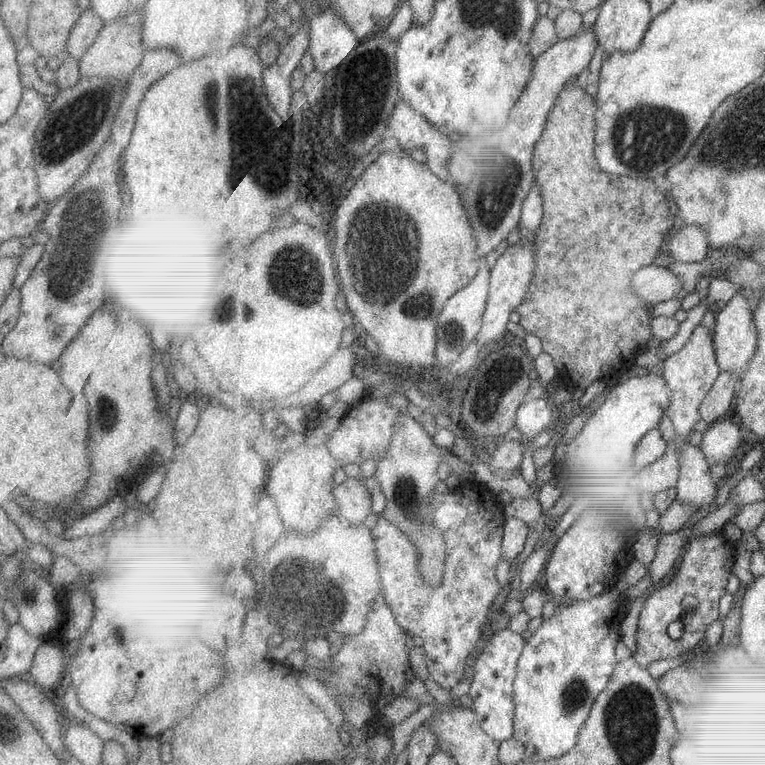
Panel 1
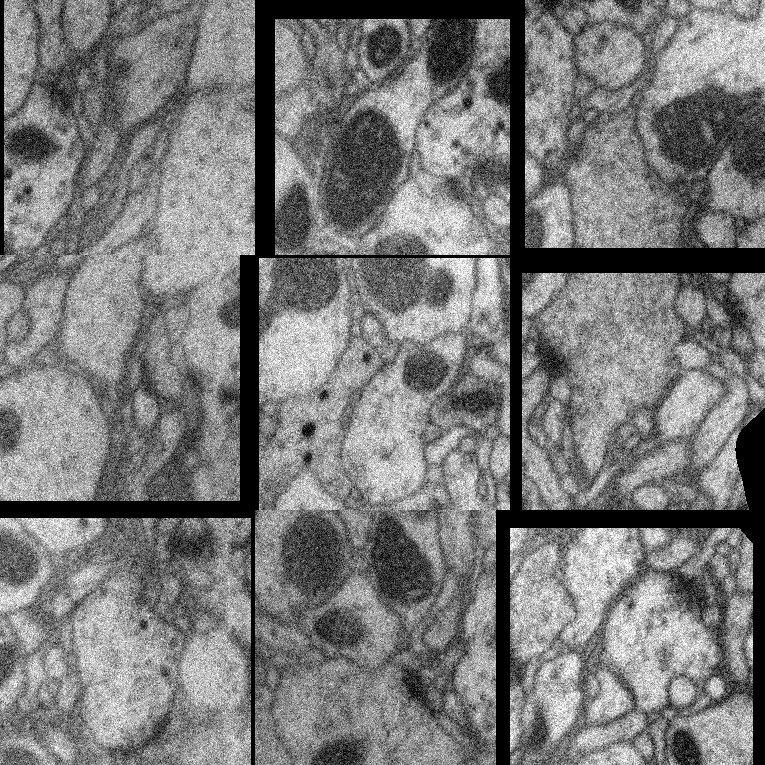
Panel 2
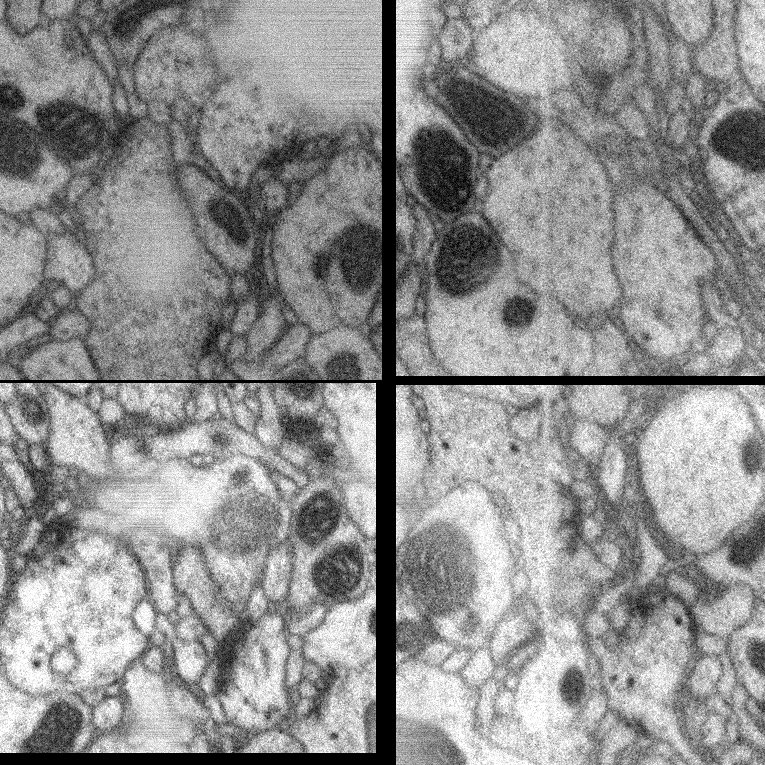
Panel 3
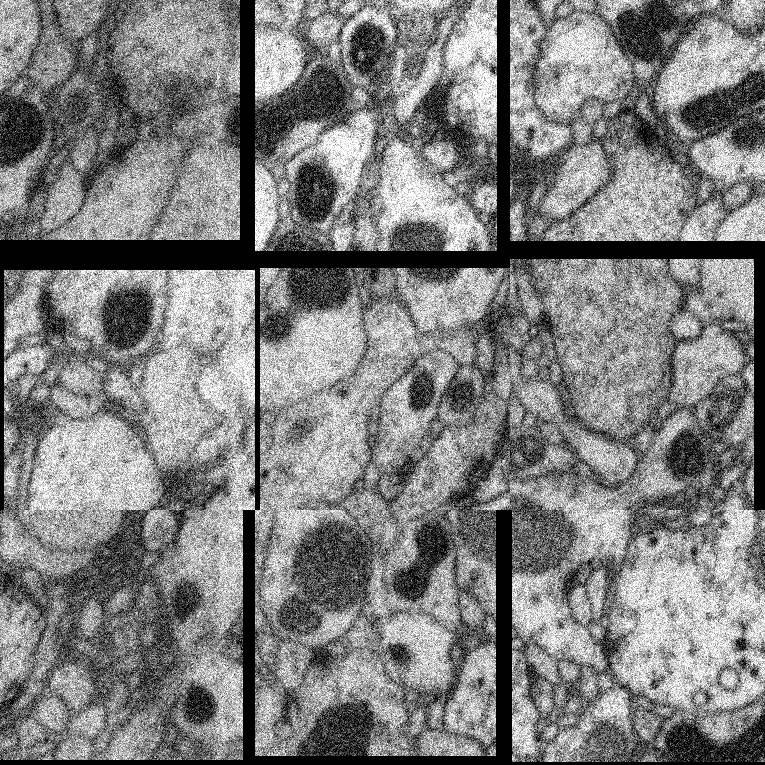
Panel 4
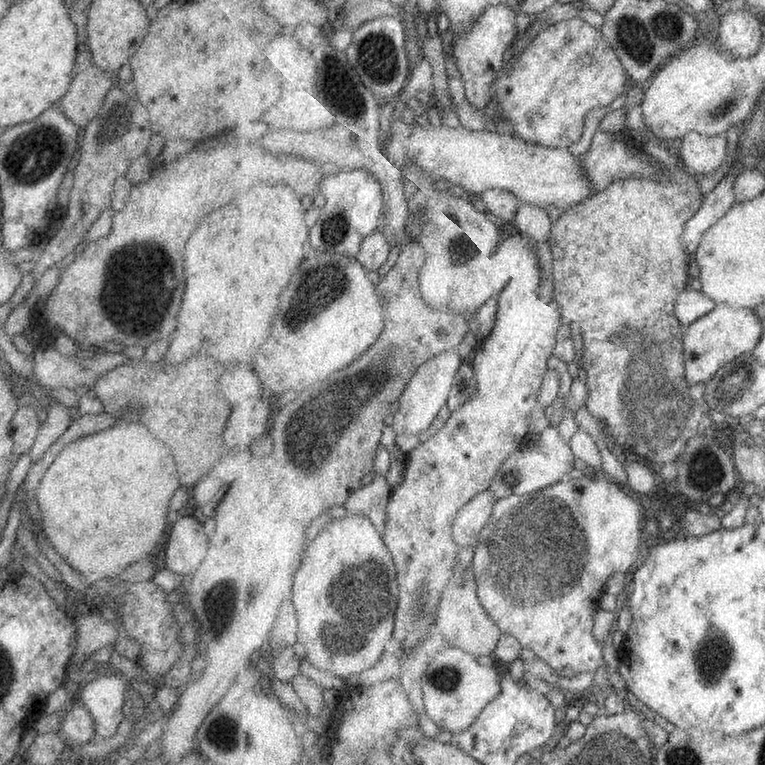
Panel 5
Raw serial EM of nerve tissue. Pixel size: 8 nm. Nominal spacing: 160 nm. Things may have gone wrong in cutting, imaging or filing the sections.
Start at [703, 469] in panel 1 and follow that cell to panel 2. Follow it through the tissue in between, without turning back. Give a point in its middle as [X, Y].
[718, 481]

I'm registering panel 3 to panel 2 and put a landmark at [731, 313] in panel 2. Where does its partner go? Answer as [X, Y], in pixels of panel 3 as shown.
[43, 293]

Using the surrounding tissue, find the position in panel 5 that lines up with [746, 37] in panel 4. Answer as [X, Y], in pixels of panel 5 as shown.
[735, 42]

